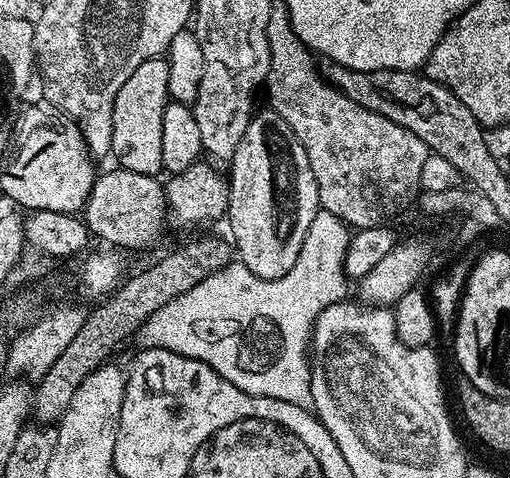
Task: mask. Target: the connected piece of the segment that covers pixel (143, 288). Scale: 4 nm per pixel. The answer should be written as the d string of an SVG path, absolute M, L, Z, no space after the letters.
M199 237L196 241L187 241L180 249L175 249L172 253L165 254L160 261L153 262L148 269L143 269L140 273L133 274L132 277L130 274L114 293L102 298L96 304L99 306L92 313L88 312L84 316L81 323L81 331L77 331L77 335L73 335L72 341L69 342L69 347L65 347L65 351L61 351L61 355L57 355L57 363L53 363L53 367L49 367L49 371L43 374L41 380L34 386L34 420L39 420L36 422L43 427L51 427L58 423L62 416L65 415L66 408L69 407L73 395L77 392L77 387L80 387L85 377L90 375L91 372L97 371L98 368L101 368L111 358L114 358L111 356L114 355L115 348L122 341L129 340L130 337L132 340L136 336L140 326L147 321L153 311L165 307L165 303L177 299L177 295L185 295L185 291L189 291L189 287L197 287L197 283L201 283L201 279L205 279L209 275L221 271L226 265L230 265L232 260L233 245L230 240L224 239L222 241L219 237Z

